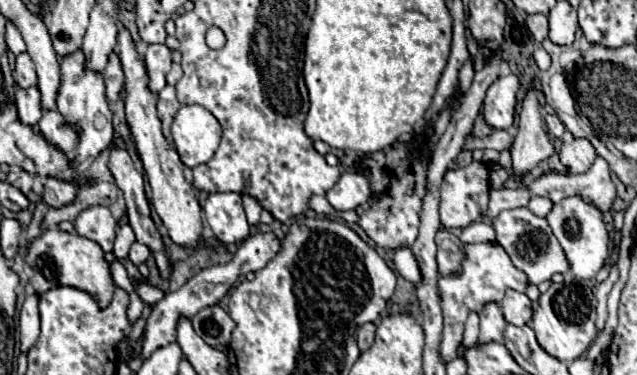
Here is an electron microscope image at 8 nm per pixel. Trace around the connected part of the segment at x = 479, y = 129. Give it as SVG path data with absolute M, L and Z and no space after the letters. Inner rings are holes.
M481 110L479 116L477 116L477 120L475 120L475 124L473 124L471 136L473 136L473 138L485 138L485 136L491 134L491 132L493 132L493 128L483 120L483 110Z

